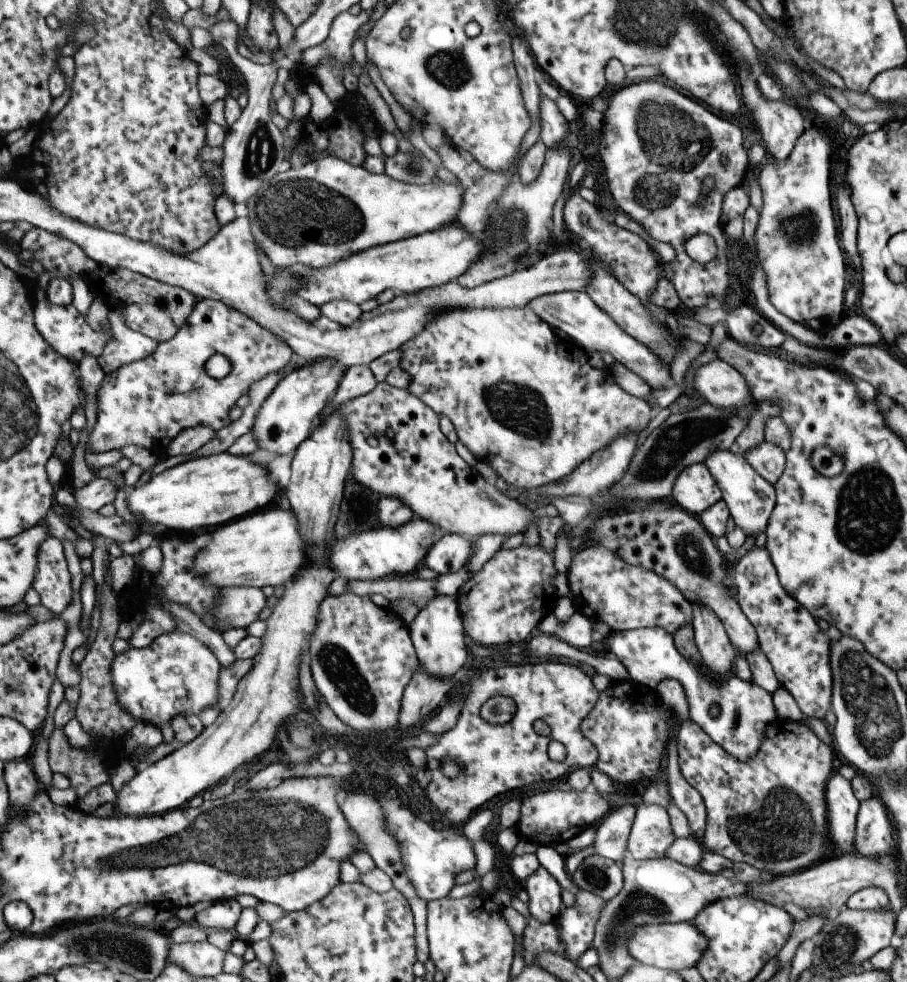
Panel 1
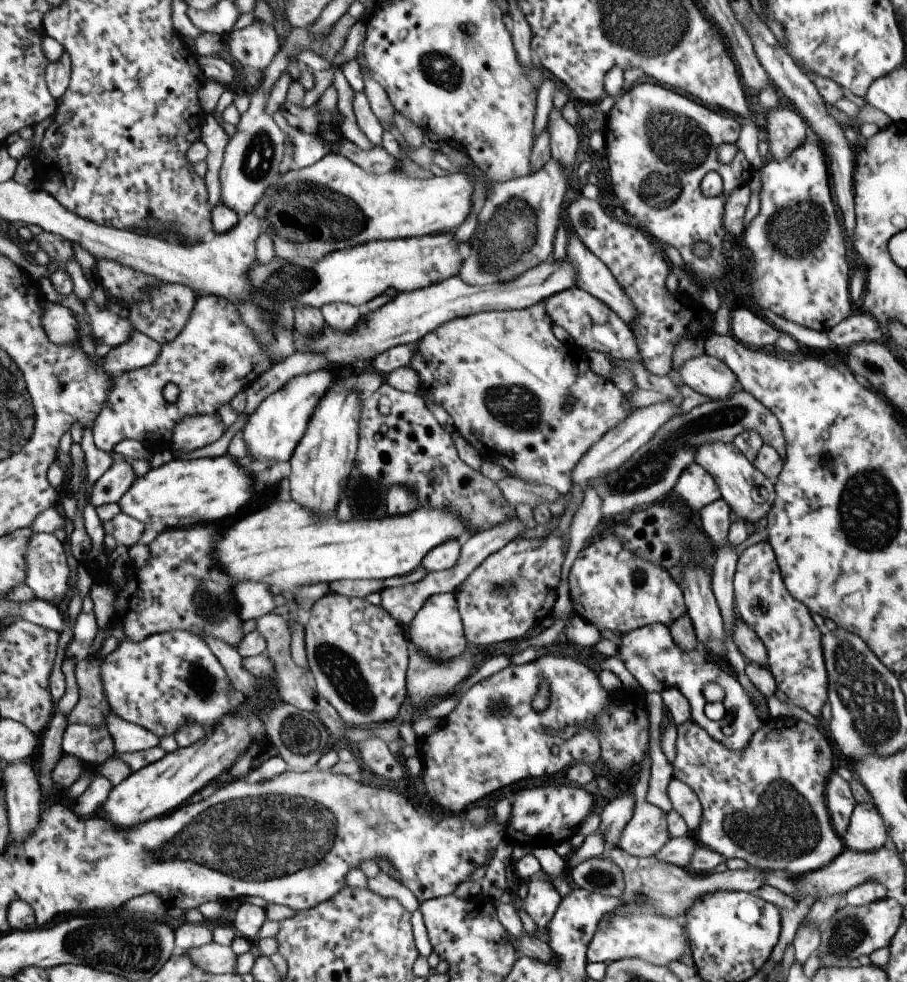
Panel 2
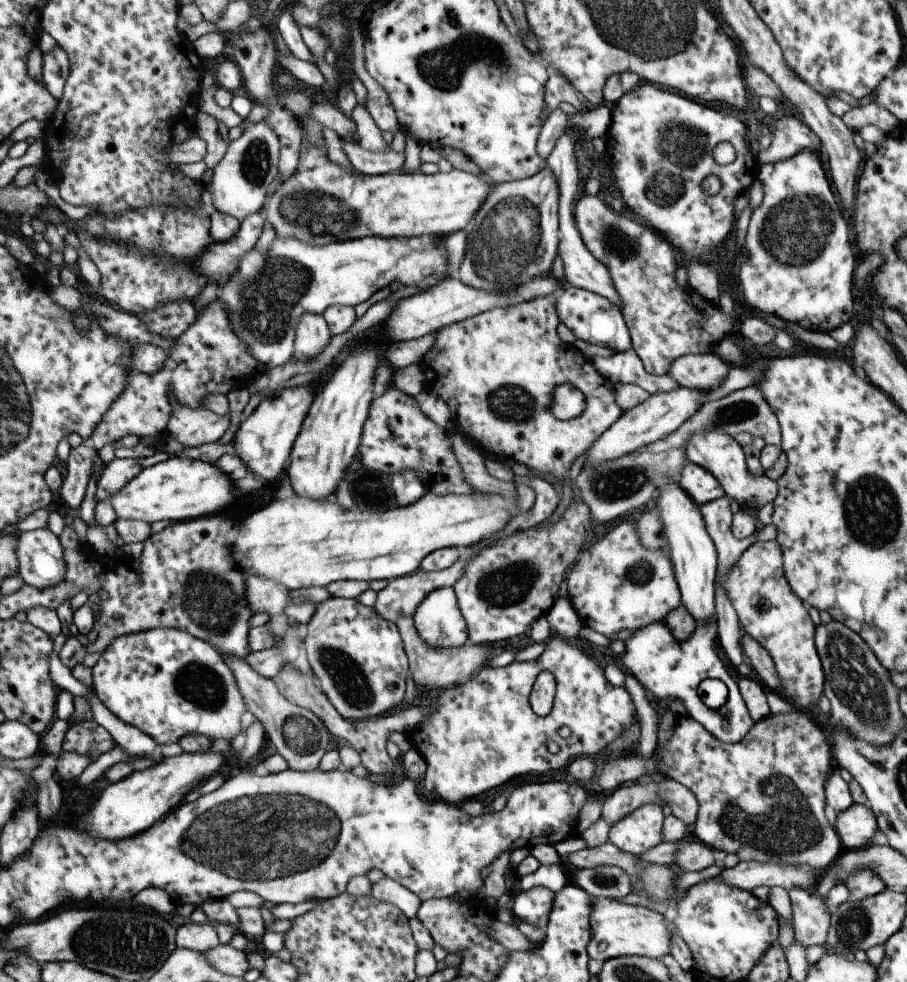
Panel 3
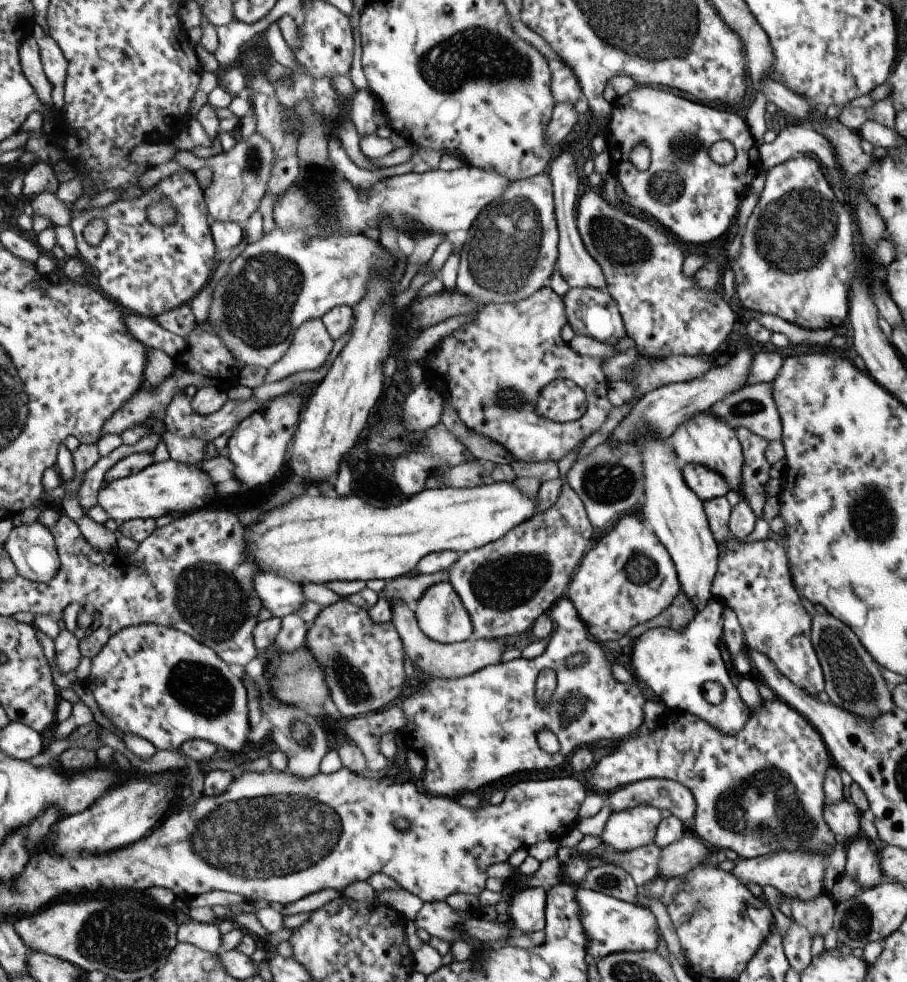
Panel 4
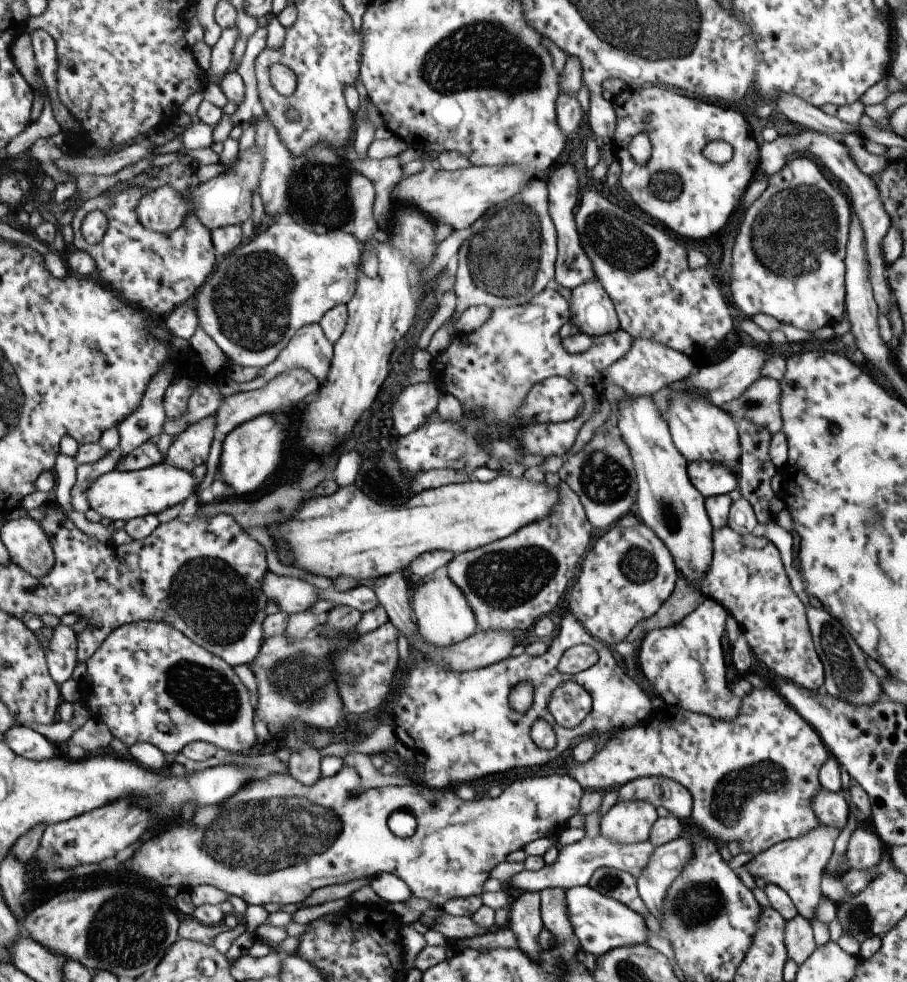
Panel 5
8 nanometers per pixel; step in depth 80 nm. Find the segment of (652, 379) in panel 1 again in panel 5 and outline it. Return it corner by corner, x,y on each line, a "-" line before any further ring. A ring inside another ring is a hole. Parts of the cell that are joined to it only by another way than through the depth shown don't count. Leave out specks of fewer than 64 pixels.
587,280
570,293
568,309
570,322
576,327
574,331
598,337
619,329
613,303
597,280

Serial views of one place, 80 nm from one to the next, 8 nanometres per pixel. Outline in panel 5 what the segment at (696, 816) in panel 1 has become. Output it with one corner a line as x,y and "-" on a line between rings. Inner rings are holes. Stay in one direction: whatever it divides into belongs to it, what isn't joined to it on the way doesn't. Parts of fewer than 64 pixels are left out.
639,777
617,788
617,801
645,801
657,808
663,806
669,814
679,820
685,820
692,811
692,798
686,788
667,777

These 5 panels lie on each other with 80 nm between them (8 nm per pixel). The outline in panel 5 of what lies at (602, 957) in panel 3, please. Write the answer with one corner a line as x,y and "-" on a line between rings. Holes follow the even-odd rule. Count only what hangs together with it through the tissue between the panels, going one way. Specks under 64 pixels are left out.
587,885
568,888
562,891
568,919
579,941
581,950
594,957
617,947
646,944
647,930
643,916

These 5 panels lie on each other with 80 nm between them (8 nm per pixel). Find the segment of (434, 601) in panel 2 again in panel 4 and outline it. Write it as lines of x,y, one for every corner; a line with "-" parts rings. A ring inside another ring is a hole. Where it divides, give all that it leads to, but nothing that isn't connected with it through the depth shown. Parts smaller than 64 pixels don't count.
447,582
433,585
416,604
421,630
438,643
462,643
473,636
474,626
456,588

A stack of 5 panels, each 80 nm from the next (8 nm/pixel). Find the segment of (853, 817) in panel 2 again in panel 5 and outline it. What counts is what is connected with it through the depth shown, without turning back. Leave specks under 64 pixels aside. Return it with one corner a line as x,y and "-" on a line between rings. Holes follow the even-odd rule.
819,790
812,797
812,809
817,820
825,827
841,831
847,822
849,807
840,793

